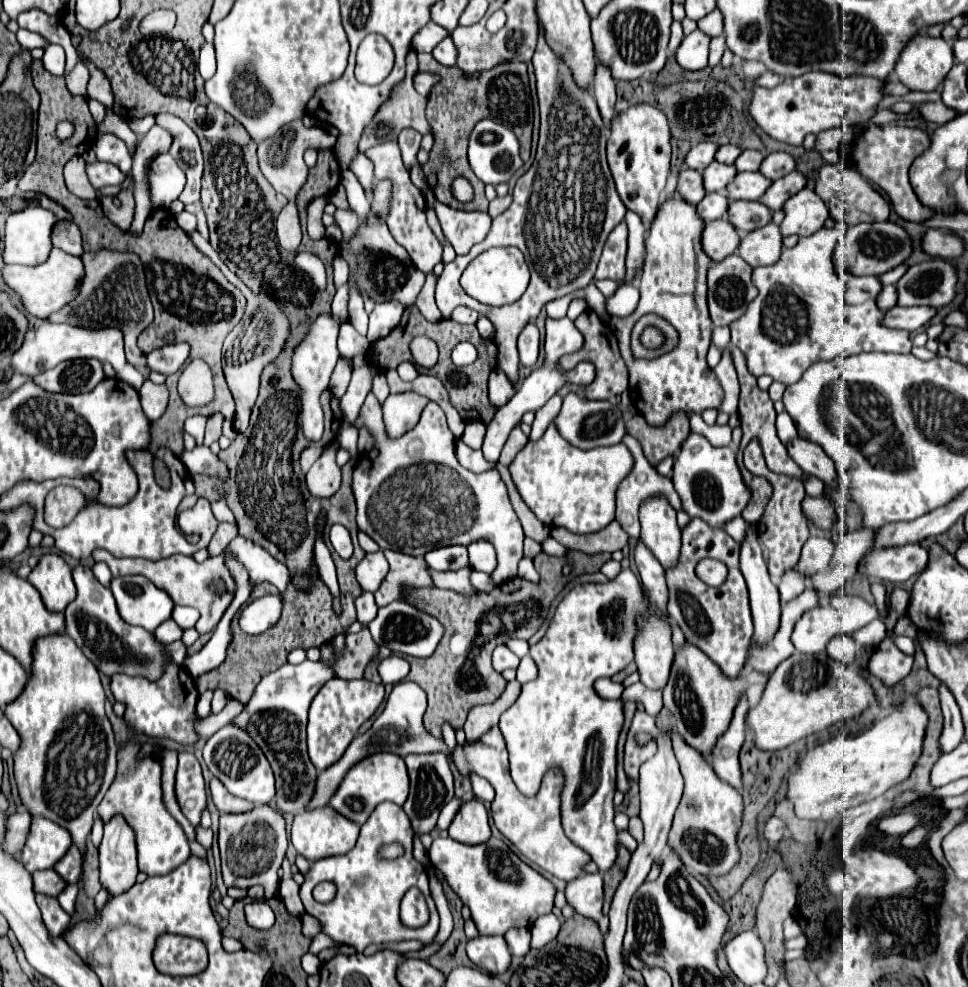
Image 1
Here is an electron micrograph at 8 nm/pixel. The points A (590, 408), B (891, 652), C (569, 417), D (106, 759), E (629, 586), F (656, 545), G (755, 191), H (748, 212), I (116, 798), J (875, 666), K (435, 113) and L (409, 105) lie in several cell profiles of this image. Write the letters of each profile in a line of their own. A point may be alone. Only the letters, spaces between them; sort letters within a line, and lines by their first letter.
A C
B J
D
E
F
G
H
I
K
L

